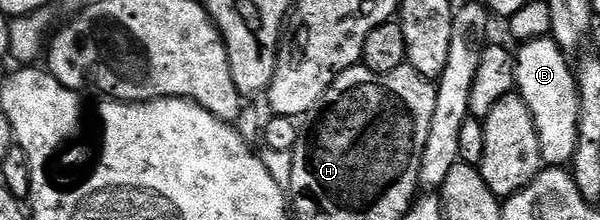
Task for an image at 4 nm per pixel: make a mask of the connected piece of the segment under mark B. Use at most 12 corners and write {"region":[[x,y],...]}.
{"region":[[549,37],[515,53],[515,89],[535,119],[542,162],[579,143],[570,58]]}

